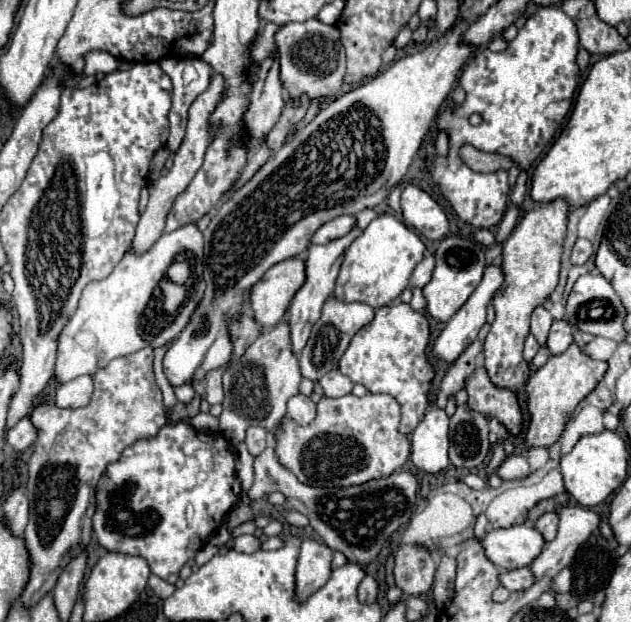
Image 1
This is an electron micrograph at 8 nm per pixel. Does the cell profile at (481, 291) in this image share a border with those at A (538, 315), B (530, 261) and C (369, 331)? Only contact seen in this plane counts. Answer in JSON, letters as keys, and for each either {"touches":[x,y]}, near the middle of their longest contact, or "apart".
{"A":"apart","B":{"touches":[501,285]},"C":{"touches":[429,355]}}

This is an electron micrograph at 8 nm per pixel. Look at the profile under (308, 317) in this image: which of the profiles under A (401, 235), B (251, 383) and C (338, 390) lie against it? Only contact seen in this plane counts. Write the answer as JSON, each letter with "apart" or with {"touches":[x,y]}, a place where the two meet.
{"A":{"touches":[342,262]},"B":{"touches":[290,336]},"C":"apart"}

